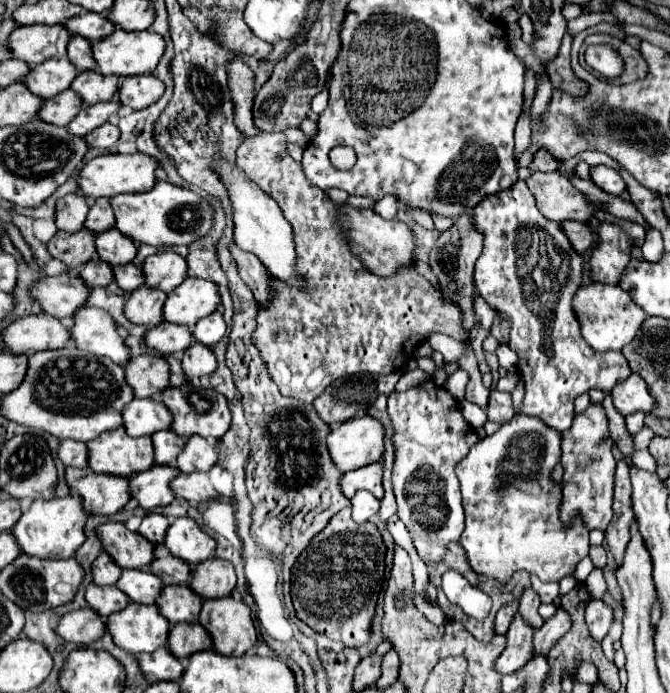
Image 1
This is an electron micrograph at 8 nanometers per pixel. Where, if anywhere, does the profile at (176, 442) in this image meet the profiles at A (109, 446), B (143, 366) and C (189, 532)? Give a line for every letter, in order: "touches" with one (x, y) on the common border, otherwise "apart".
A: touches (153, 449)
B: apart
C: apart

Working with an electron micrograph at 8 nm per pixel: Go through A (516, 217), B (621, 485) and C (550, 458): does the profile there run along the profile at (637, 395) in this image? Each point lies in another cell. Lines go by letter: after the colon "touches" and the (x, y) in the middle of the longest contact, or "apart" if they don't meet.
A: touches (621, 381)
B: apart
C: apart

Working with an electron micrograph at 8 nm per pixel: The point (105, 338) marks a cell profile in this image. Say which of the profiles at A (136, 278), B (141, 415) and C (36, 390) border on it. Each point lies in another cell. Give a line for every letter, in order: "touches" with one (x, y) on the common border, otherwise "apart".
A: apart
B: apart
C: touches (96, 354)

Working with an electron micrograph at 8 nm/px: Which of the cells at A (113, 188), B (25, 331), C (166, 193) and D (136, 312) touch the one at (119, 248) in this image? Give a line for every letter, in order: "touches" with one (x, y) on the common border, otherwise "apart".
A: apart
B: apart
C: touches (125, 235)
D: apart

